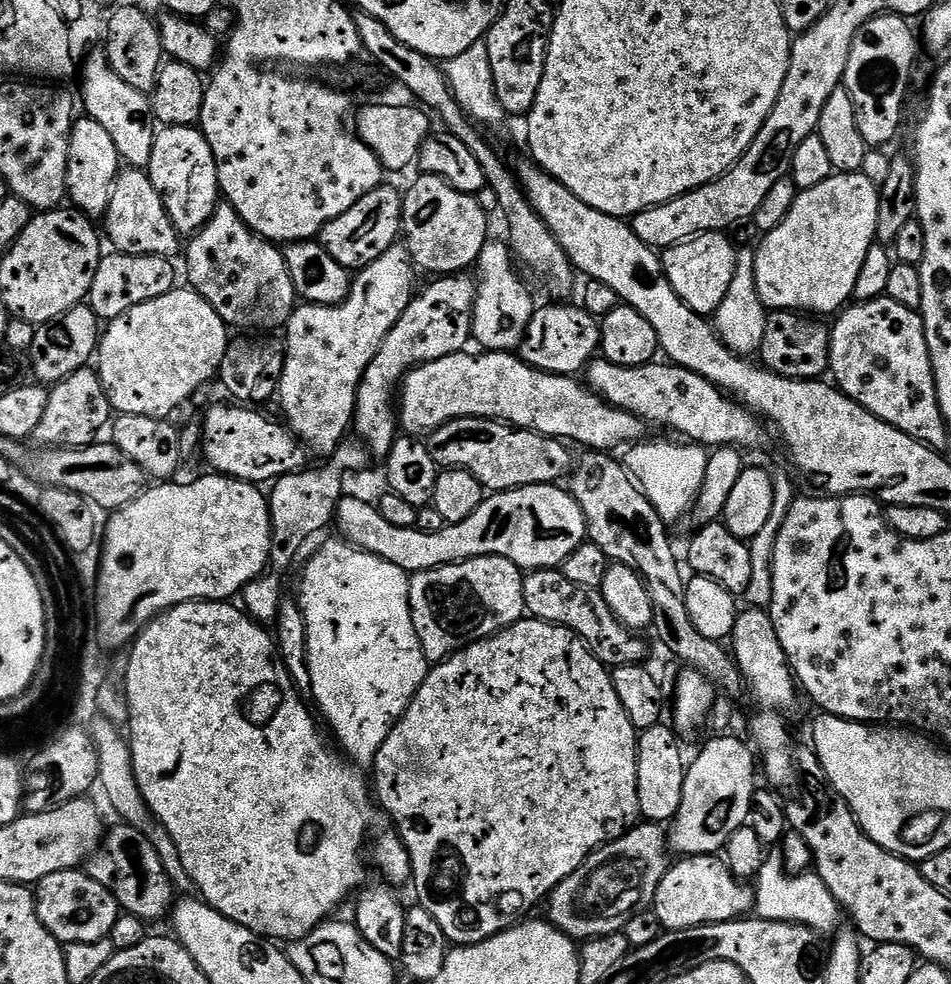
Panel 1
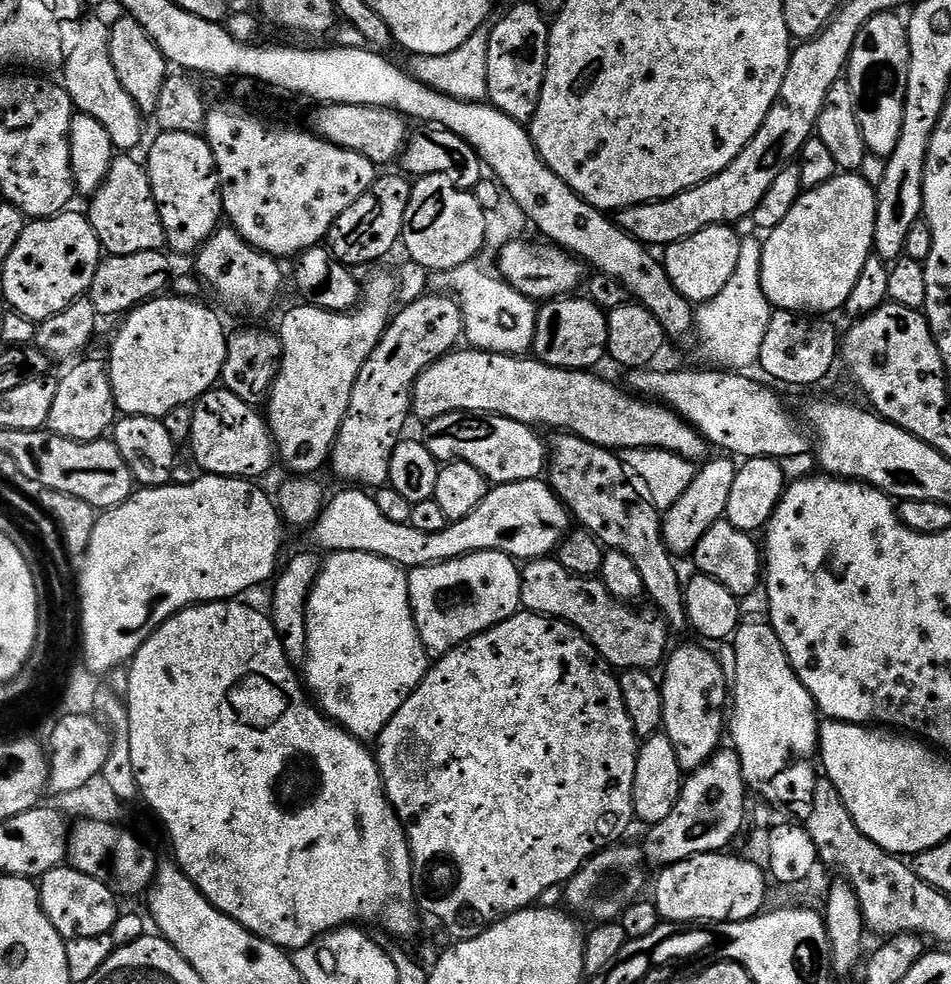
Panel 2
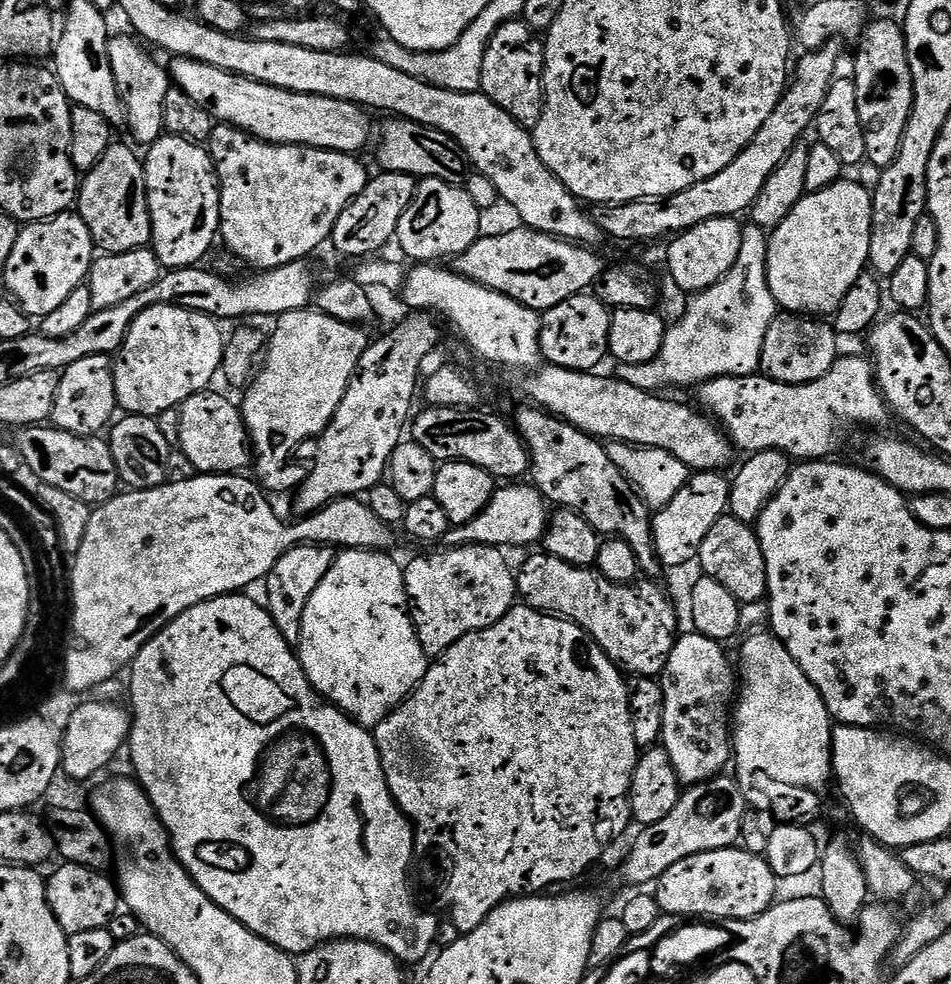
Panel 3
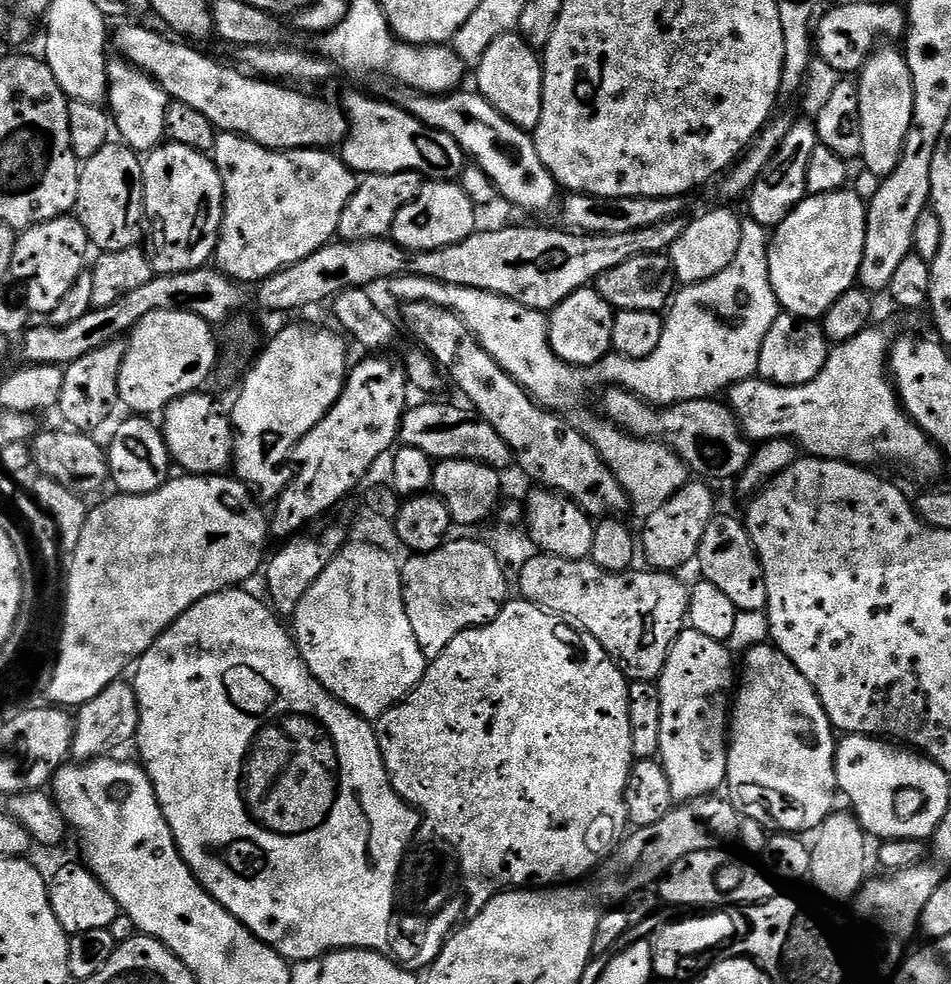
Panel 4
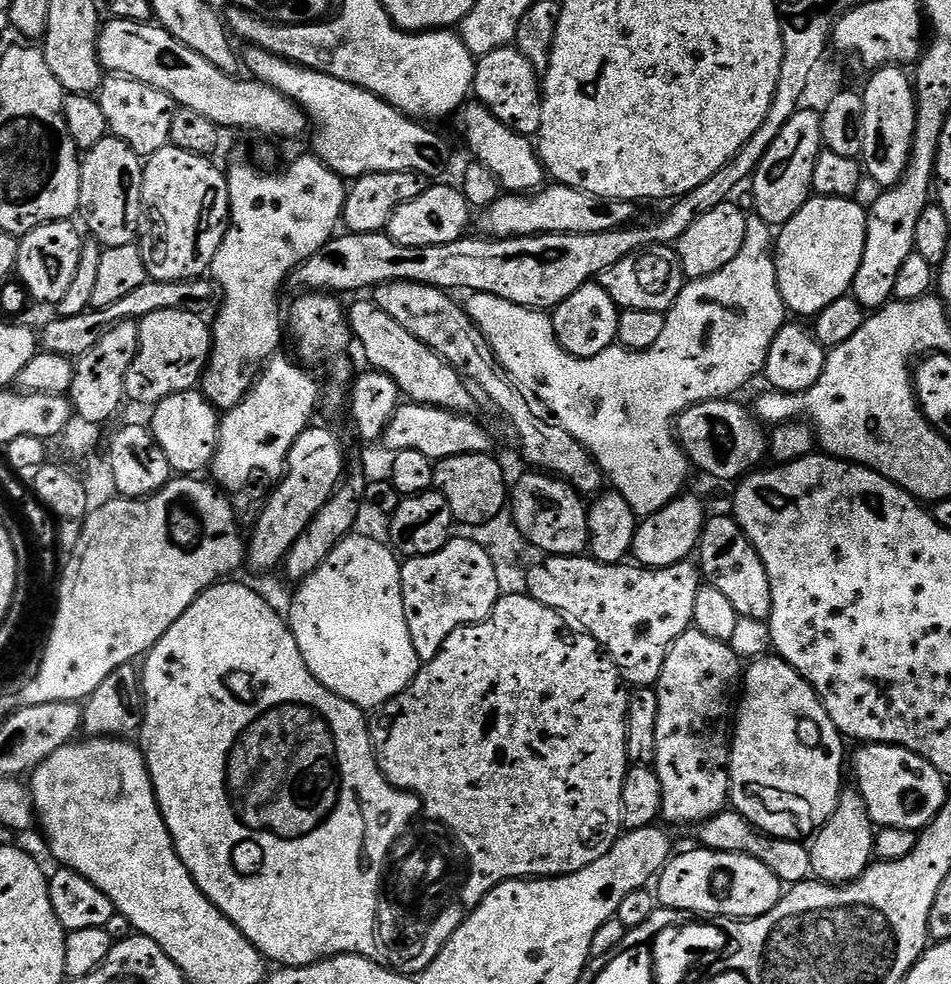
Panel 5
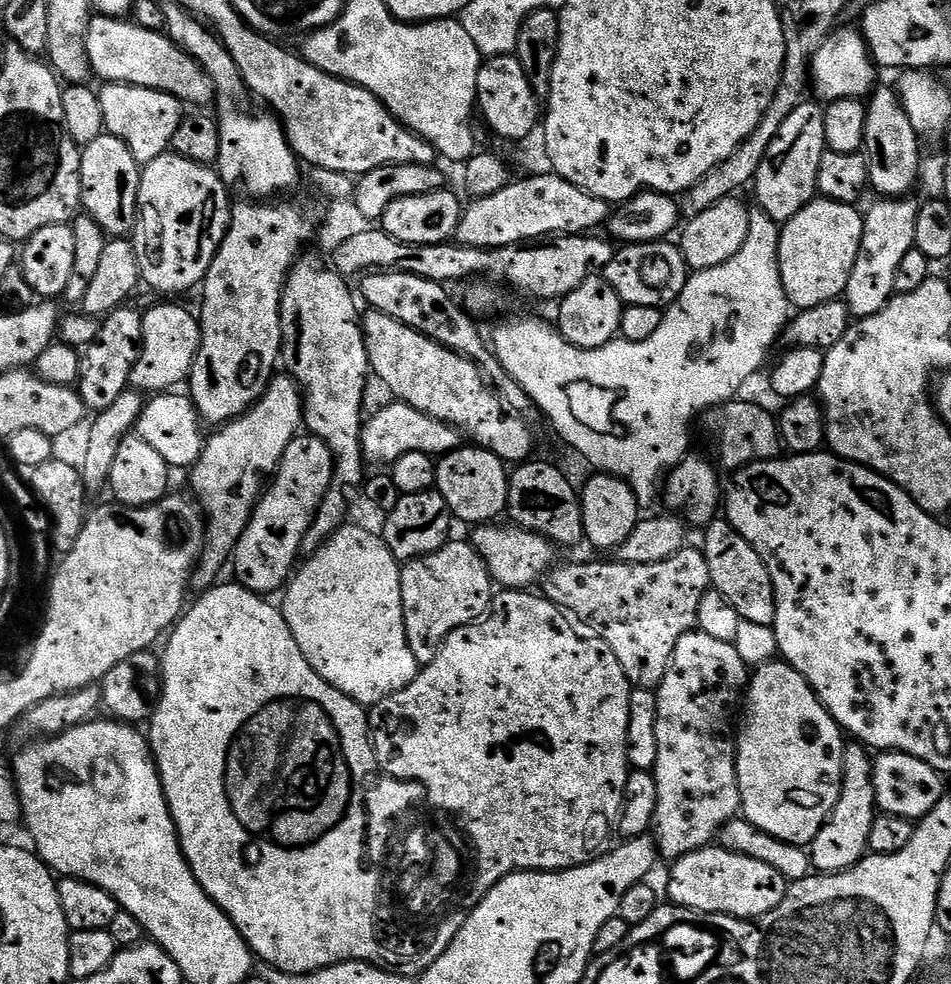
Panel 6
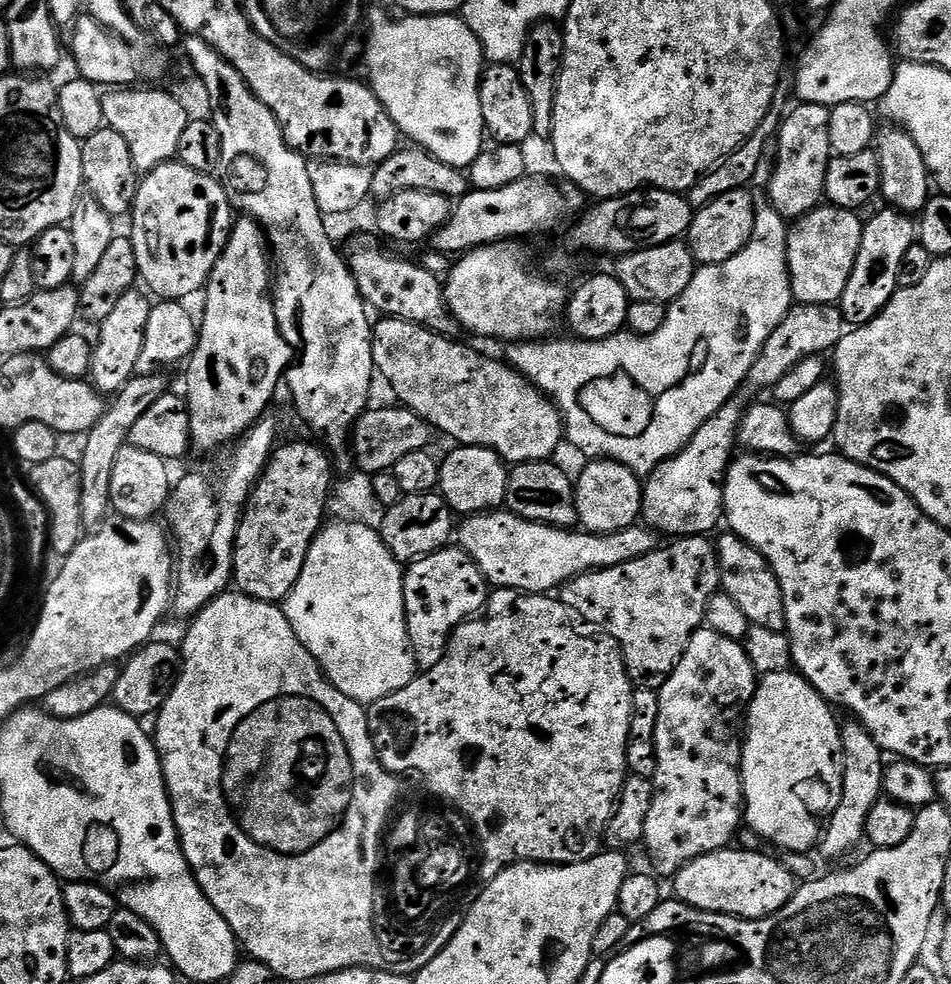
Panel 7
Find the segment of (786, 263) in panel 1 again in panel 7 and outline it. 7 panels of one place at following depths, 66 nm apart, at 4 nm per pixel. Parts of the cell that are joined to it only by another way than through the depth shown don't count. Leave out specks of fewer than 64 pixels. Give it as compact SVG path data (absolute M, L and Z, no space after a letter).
M821 206L806 213L788 229L788 273L792 287L792 299L796 304L839 305L842 290L850 282L854 262L858 258L858 246L862 246L865 221L859 220L857 213L850 208Z

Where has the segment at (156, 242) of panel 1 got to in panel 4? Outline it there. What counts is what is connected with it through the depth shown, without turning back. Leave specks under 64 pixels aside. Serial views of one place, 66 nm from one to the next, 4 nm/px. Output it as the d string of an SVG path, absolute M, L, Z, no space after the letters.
M110 142L106 146L102 146L102 150L98 150L98 154L94 154L94 158L83 161L74 216L86 230L89 245L100 252L117 252L135 248L141 243L140 239L143 236L145 239L144 165L141 157L133 152L127 144Z

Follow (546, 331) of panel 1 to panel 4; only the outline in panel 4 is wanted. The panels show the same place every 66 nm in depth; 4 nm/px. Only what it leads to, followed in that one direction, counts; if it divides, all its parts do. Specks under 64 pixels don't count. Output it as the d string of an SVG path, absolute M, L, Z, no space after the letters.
M595 287L579 288L570 294L570 298L552 309L548 316L548 337L554 354L566 363L576 364L580 368L599 365L612 352L615 317L616 312L606 302L606 298L596 292Z

